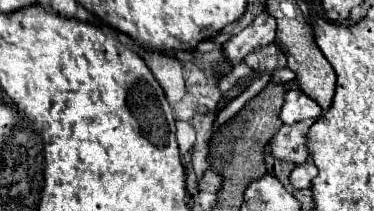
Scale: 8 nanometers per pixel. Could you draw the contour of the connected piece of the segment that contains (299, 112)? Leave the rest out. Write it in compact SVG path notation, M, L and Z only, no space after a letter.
M296 86L288 90L280 118L284 124L296 124L306 118L318 118L320 114L322 114L322 108Z

